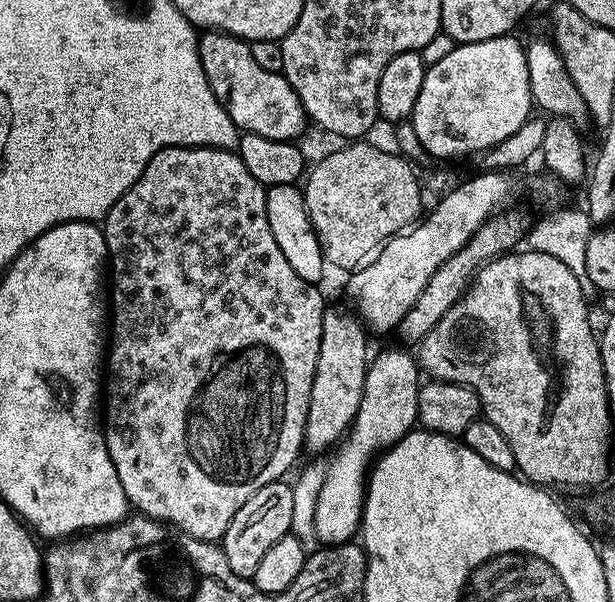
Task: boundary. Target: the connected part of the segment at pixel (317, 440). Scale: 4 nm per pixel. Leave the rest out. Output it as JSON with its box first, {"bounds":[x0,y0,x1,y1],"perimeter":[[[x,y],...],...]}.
{"bounds":[303,306,371,453],"perimeter":[[[329,306],[323,314],[323,338],[319,338],[319,362],[315,362],[315,382],[311,382],[311,402],[307,408],[303,445],[306,453],[325,451],[328,453],[334,444],[348,433],[353,419],[357,417],[359,402],[363,398],[365,375],[371,359],[368,340],[370,337],[360,319],[352,311],[349,312]]]}

